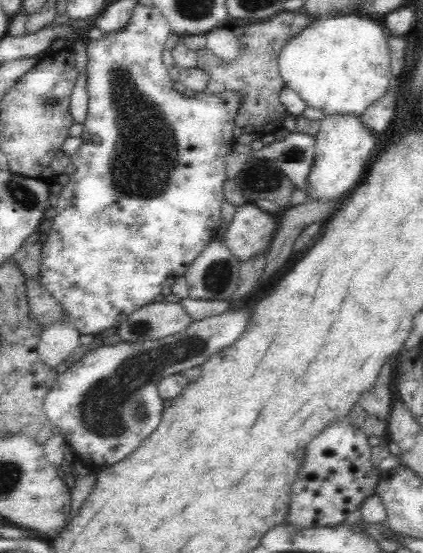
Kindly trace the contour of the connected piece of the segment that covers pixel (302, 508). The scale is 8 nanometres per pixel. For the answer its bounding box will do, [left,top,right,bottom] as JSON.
[285,419,380,528]

